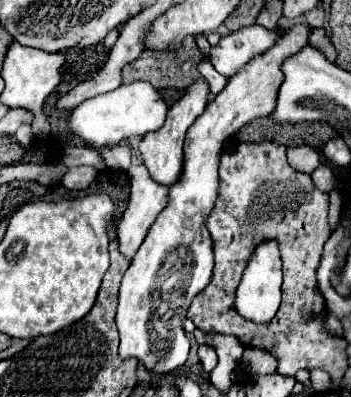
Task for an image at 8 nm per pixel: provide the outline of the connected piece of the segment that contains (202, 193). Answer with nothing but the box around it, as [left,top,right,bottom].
[116,24,312,374]

